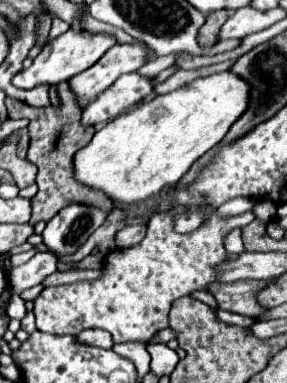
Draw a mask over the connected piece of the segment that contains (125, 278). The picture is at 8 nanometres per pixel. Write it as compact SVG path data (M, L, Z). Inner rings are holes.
M207 211L207 223L199 231L179 235L171 227L171 215L155 213L147 223L147 235L141 243L107 253L99 279L43 289L33 307L36 329L53 335L77 335L83 329L99 327L113 335L113 343L149 343L161 329L169 327L169 307L175 299L193 291L207 291L217 281L215 265L227 261L225 235L233 229L243 229L253 219L253 213L247 211L235 219L215 223L215 211ZM47 291L55 293L51 303L57 307L47 307Z

